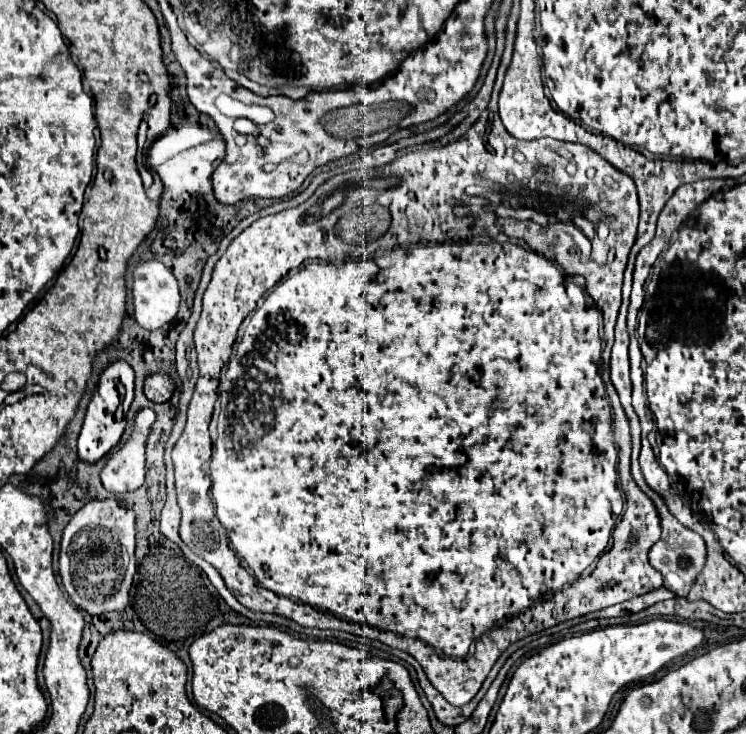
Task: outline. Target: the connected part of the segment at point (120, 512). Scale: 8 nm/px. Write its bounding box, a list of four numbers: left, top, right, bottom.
[60,498,136,616]

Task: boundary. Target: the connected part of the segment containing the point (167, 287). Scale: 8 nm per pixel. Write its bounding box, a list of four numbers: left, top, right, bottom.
[132,260,180,330]

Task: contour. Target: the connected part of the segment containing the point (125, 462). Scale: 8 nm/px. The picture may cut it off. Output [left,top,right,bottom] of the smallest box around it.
[100,408,156,494]

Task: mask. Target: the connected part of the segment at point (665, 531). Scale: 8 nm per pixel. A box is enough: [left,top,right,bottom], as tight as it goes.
[650,504,706,596]

